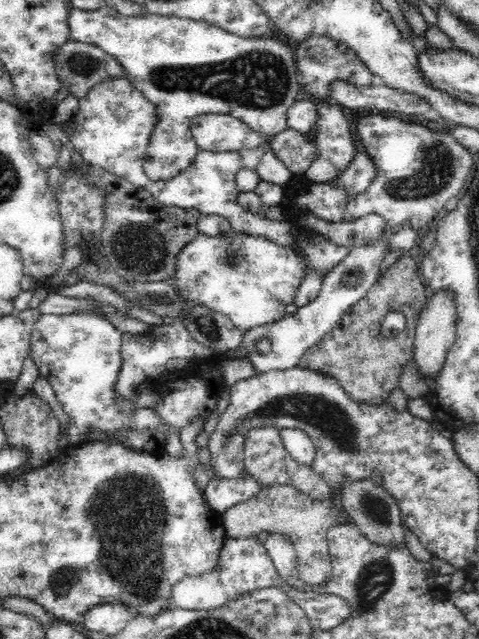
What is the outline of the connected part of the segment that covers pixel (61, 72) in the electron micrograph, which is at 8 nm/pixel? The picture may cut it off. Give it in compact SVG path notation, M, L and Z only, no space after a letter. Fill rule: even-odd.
M73 39L54 51L54 66L61 86L80 99L102 81L126 78L114 57L97 46Z

